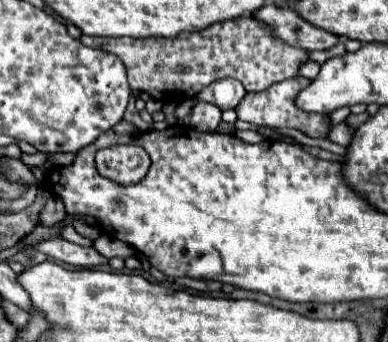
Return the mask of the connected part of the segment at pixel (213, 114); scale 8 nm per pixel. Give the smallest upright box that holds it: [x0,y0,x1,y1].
[190,101,222,131]

